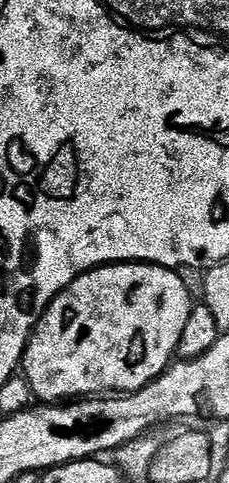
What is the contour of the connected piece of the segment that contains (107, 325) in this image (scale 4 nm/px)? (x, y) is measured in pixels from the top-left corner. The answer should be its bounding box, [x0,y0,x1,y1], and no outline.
[21,263,192,403]

